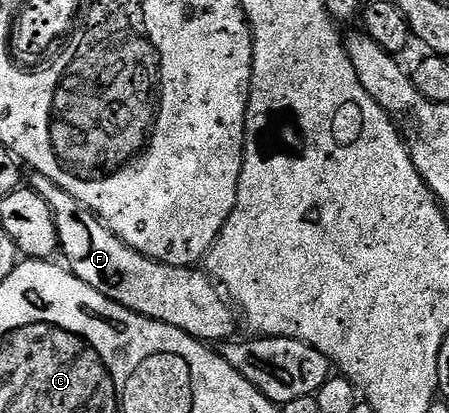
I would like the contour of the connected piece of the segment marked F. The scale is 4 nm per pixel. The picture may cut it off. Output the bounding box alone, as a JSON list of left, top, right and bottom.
[31,174,234,344]

